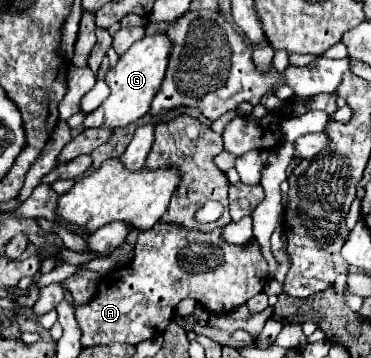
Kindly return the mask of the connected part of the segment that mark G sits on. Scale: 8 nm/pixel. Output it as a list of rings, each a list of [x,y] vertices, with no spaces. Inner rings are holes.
[[[156,32],[152,36],[144,36],[142,40],[132,44],[128,48],[128,52],[124,52],[124,56],[120,56],[118,62],[108,68],[108,74],[104,76],[104,80],[110,88],[110,94],[100,104],[100,108],[86,114],[82,126],[84,128],[110,128],[110,130],[114,130],[114,128],[128,126],[128,124],[136,122],[138,118],[142,118],[148,112],[150,102],[164,80],[170,48],[172,48],[170,40],[160,32]]]

